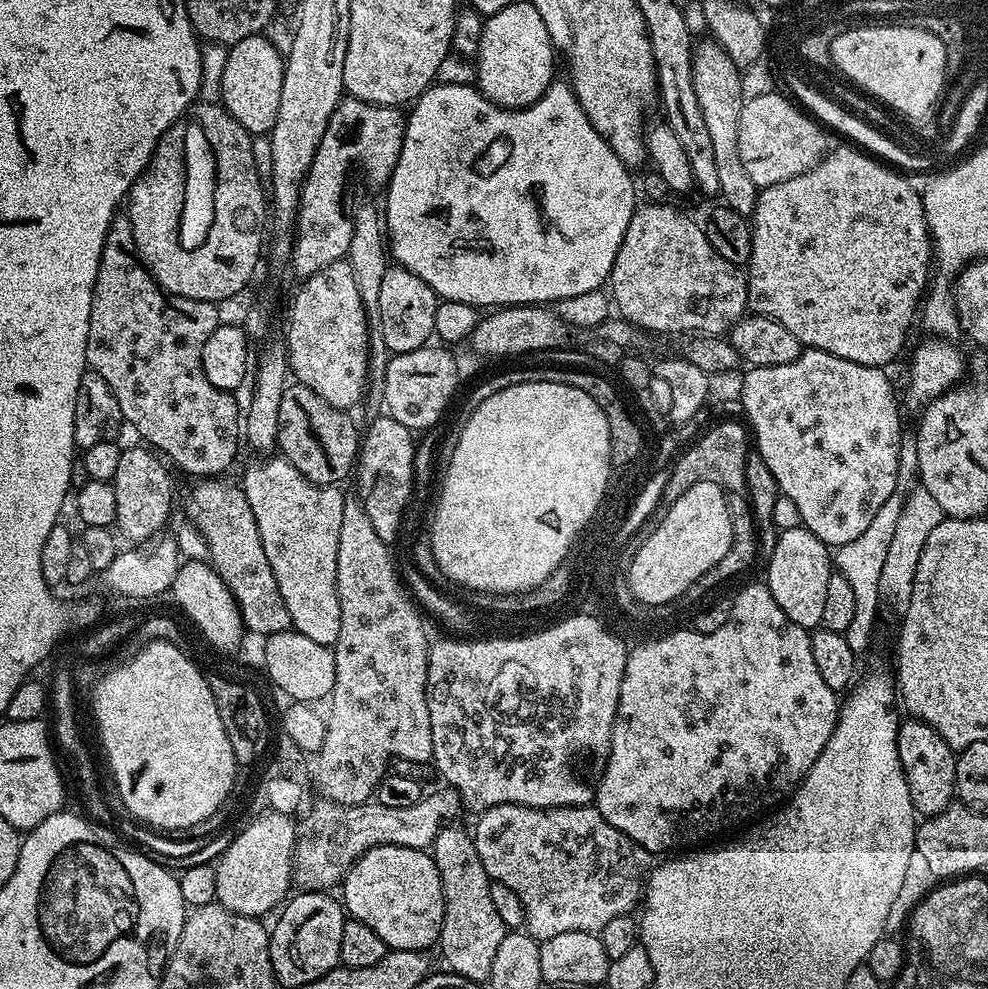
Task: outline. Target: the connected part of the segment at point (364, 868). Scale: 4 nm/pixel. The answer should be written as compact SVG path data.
M378 845L350 866L342 881L345 913L362 922L392 950L424 952L440 939L444 899L438 866L425 849Z

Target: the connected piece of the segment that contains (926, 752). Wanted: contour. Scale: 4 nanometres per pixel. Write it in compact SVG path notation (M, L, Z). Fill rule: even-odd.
M915 718L905 719L901 723L896 745L904 771L904 784L910 786L912 805L921 817L937 816L954 800L957 753L942 738L942 734L938 734L938 730Z

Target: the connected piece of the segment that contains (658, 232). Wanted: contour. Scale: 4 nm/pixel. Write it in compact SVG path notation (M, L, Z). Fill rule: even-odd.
M641 203L630 218L630 226L626 226L626 238L622 238L622 246L618 246L618 258L614 258L610 300L623 319L648 334L684 332L694 336L724 336L746 315L748 277L710 246L703 227L686 213L668 204Z

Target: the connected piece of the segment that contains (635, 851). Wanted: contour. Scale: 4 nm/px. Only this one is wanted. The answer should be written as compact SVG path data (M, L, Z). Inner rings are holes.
M499 804L493 808L486 808L479 813L476 824L476 832L474 831L474 839L476 849L478 850L478 858L482 858L482 866L486 870L488 879L502 883L508 886L510 890L514 890L518 896L518 900L524 907L524 924L526 932L537 942L543 942L550 938L555 938L557 934L570 934L571 932L595 932L600 933L606 926L606 922L619 916L629 915L633 911L632 907L639 905L642 900L642 893L646 887L646 881L650 875L650 869L654 864L653 853L648 852L642 846L638 846L626 835L622 830L618 830L614 826L610 826L610 822L606 822L606 818L602 818L602 814L595 806L585 806L582 808L527 808L526 806L518 806L517 804Z

